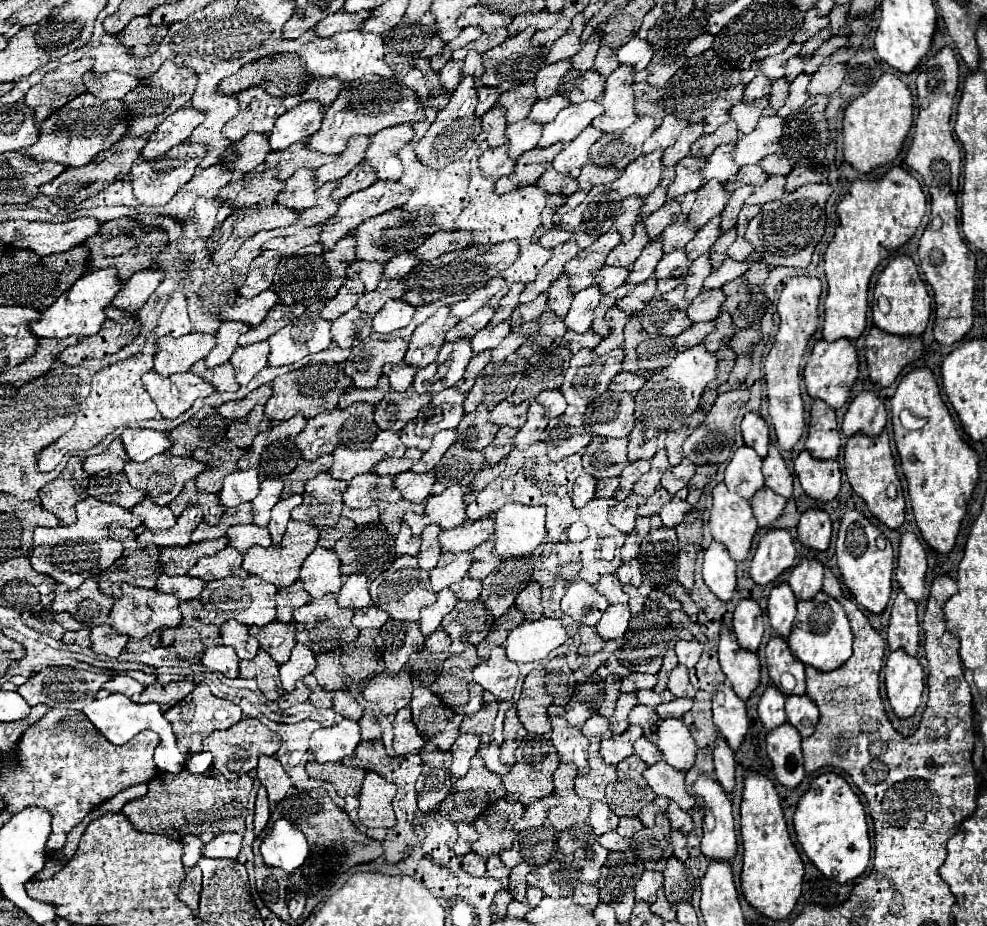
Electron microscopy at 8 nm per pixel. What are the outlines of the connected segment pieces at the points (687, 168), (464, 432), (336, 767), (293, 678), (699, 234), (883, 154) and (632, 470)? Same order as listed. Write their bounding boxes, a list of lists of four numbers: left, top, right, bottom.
[[668,155,704,199],[456,405,498,451],[306,763,364,797],[278,643,316,691],[684,217,720,261],[842,71,912,173],[614,461,650,501]]

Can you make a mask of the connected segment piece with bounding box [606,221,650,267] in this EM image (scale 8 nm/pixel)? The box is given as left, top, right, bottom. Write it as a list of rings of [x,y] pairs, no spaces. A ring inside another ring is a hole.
[[[638,221],[634,225],[634,237],[628,243],[620,243],[618,247],[614,247],[610,251],[610,255],[606,257],[606,265],[610,267],[628,267],[630,263],[634,263],[634,259],[638,259],[638,255],[642,253],[642,247],[646,247],[646,243],[650,243],[642,221]]]

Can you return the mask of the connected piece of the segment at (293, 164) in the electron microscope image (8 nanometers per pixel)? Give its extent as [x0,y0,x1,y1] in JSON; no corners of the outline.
[254,143,334,181]

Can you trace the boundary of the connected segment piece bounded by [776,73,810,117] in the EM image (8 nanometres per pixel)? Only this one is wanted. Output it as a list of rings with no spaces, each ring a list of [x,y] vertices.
[[[802,73],[798,75],[792,83],[790,83],[790,91],[788,91],[788,99],[784,103],[784,107],[778,109],[778,117],[788,117],[792,111],[796,111],[806,99],[808,99],[808,93],[806,93],[806,87],[810,83],[810,75]]]

